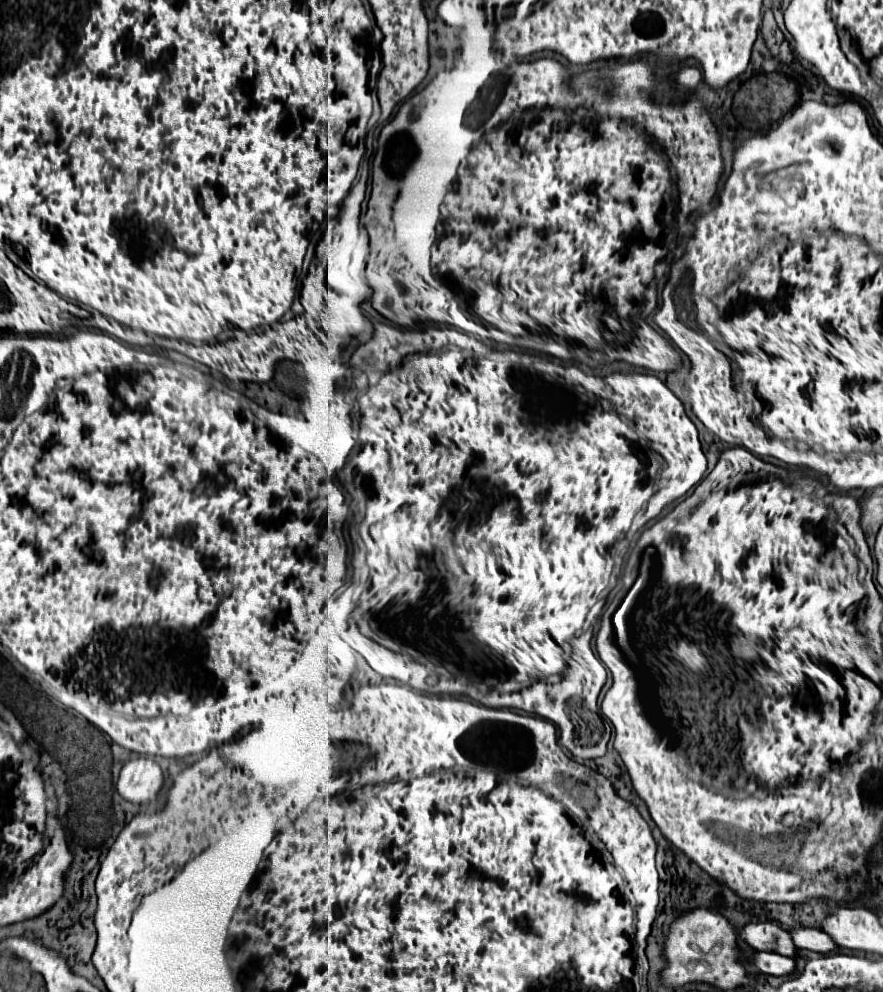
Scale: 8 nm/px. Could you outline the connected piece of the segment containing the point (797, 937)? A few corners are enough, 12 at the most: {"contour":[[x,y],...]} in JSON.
{"contour":[[795,929],[799,949],[831,953],[837,943],[821,929]]}

